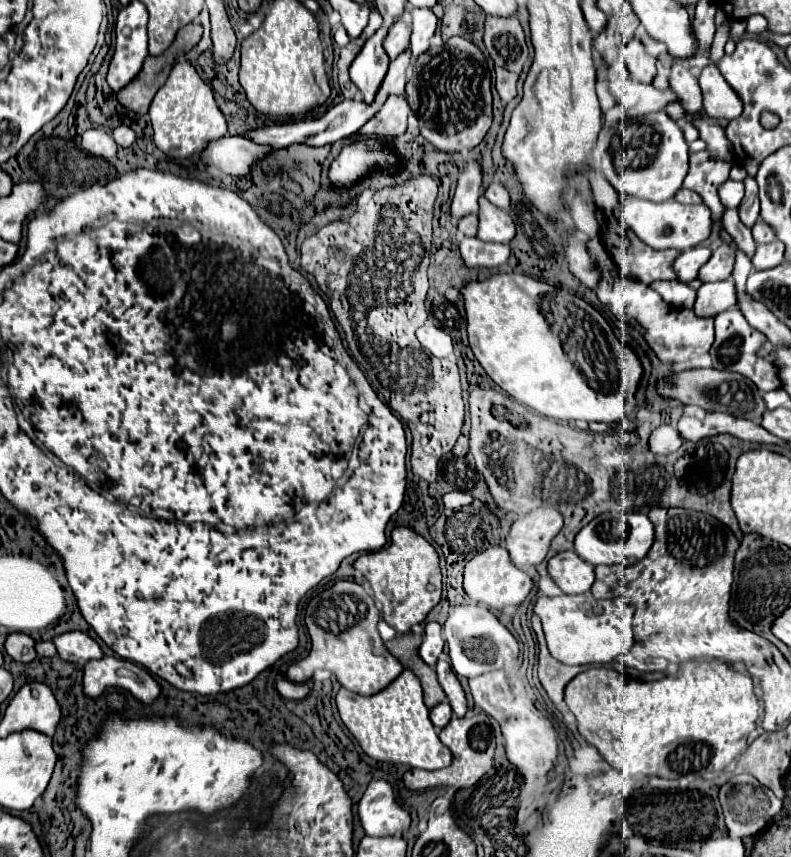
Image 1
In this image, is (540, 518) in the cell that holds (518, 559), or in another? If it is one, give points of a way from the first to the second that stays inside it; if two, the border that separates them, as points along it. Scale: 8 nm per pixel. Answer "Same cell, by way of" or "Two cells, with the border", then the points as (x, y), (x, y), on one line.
Same cell, by way of (516, 549)

